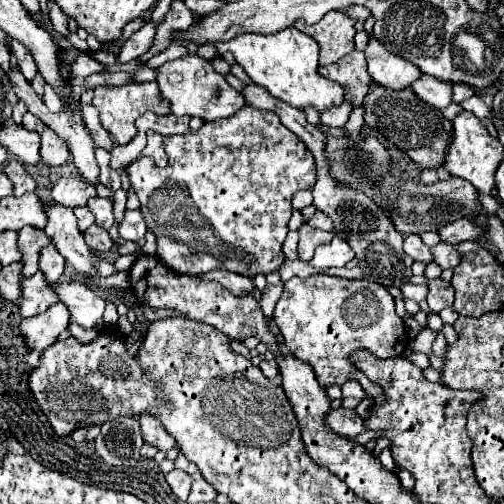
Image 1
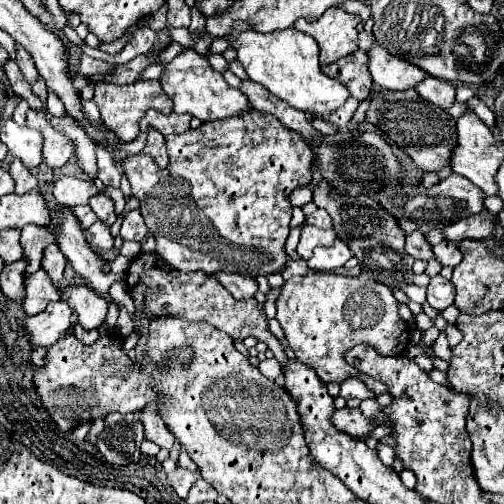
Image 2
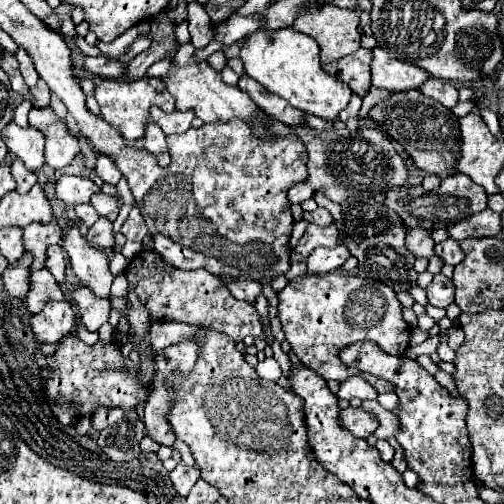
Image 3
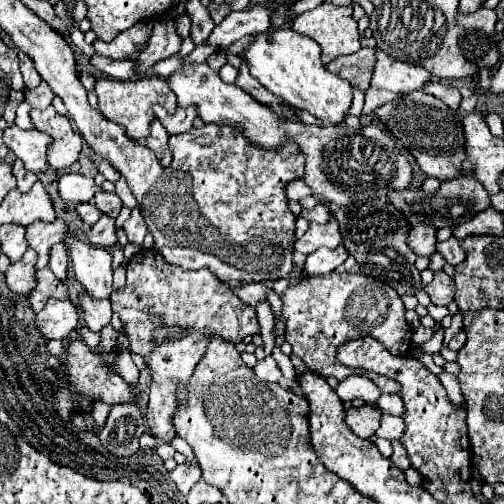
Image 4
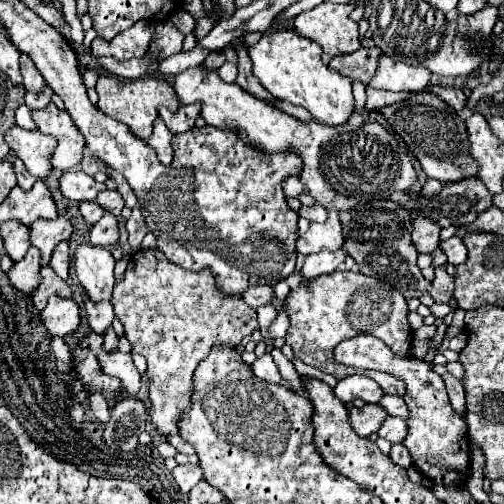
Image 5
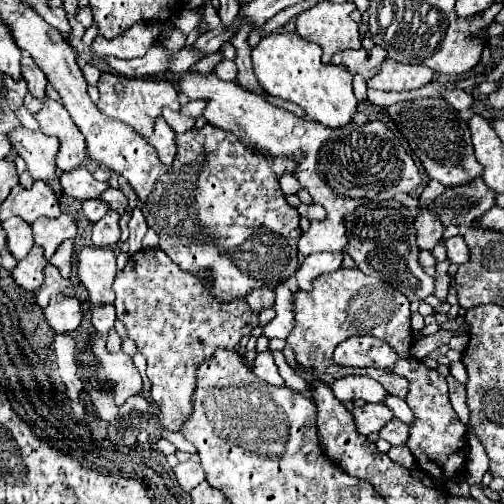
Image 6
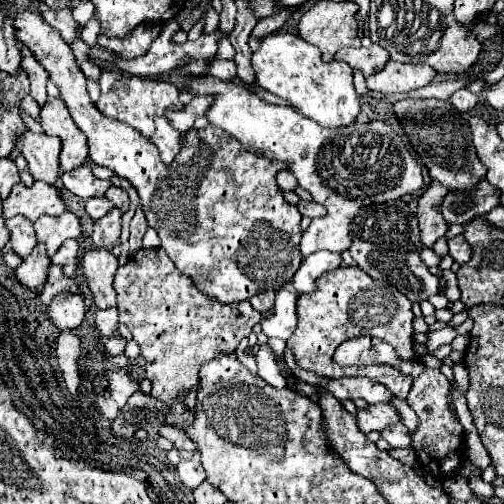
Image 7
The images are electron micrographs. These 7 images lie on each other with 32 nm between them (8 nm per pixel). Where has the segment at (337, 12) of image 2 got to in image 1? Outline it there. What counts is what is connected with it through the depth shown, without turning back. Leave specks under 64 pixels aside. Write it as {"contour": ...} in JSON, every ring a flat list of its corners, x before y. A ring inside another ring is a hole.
{"contour":[[328,12,312,26,306,26,302,20,298,20,294,26,318,42,320,66,332,64,354,50,354,20,350,20,344,12]]}

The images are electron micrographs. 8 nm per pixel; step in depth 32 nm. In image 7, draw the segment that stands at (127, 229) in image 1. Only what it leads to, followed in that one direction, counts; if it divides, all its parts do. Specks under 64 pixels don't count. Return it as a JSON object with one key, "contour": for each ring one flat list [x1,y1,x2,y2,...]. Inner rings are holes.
{"contour":[[136,208,136,214,130,222,130,254,134,254,136,250,142,248,142,238,144,238,146,228,148,228,148,222,144,218,144,212,142,212,142,208]]}

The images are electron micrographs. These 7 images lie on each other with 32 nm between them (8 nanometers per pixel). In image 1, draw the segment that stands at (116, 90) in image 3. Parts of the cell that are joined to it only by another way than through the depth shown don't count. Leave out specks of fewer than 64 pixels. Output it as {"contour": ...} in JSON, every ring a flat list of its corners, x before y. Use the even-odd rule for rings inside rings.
{"contour":[[142,82,142,84,124,84,124,86,100,86,94,88,94,108,100,114,100,124,112,134,114,142,118,146,128,144,136,136,136,118,140,118,146,110,152,110,154,114,168,114,168,104,164,100,158,100,158,88,156,82]]}

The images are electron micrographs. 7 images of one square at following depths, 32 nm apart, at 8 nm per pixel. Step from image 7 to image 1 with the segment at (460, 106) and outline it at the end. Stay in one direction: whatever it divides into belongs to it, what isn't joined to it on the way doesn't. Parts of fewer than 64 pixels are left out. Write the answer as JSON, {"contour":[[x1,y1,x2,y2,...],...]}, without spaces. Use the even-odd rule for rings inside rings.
{"contour":[[420,76,412,82,410,88,412,92,416,92,416,96,420,96,420,100,438,110,446,108,452,102,452,84,436,80,432,76]]}

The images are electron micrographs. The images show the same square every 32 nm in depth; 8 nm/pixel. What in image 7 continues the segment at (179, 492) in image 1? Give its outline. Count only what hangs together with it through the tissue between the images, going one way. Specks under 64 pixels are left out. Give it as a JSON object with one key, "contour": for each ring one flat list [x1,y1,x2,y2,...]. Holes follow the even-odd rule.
{"contour":[[182,460,176,466,176,474,180,476,180,482,190,490,194,490,196,486,200,486,206,480,206,472,202,470,198,460]]}

